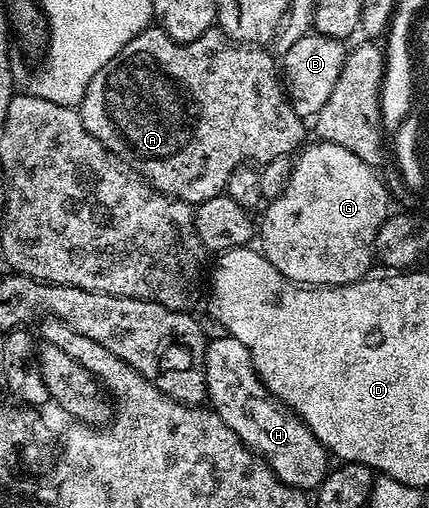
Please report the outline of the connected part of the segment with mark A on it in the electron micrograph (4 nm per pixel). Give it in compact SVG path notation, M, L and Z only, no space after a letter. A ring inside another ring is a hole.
M150 25L145 31L135 35L109 63L102 65L102 69L98 69L98 73L94 73L78 108L82 117L82 125L86 125L90 137L97 139L111 153L113 159L123 164L127 170L139 175L141 179L148 180L163 195L170 195L173 199L180 199L189 205L210 201L210 197L225 194L230 181L230 173L234 173L234 169L251 163L263 165L274 161L274 157L291 156L293 153L299 152L305 142L305 120L300 118L288 102L288 96L281 84L281 76L278 74L277 60L275 58L272 60L264 51L267 50L260 45L233 43L219 29L202 33L202 37L189 43L179 43L171 39L160 26Z

